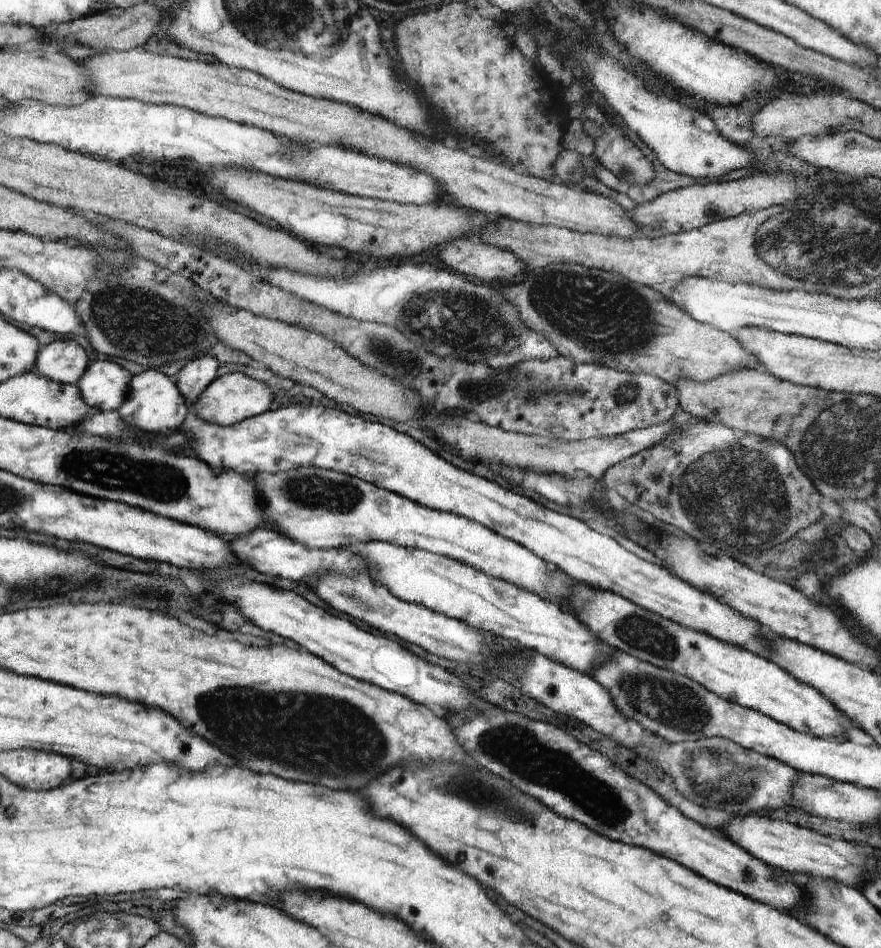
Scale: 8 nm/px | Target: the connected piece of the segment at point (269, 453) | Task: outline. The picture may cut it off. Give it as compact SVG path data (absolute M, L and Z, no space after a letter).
M298 404L298 406L284 406L278 410L270 408L268 412L259 414L257 417L250 417L245 421L237 422L236 425L223 427L203 422L195 413L193 406L190 405L184 426L189 438L192 439L189 442L191 454L202 459L216 471L233 470L246 474L274 474L282 471L290 472L298 467L312 466L346 472L356 478L366 478L366 482L374 482L376 486L394 490L396 494L406 494L406 498L410 498L414 502L422 502L422 506L482 523L482 526L530 549L553 568L566 572L572 580L577 580L578 583L622 595L622 598L630 599L634 604L686 628L709 634L718 640L736 646L743 646L764 658L773 657L770 638L762 634L764 628L756 620L742 616L734 608L726 606L712 595L687 583L680 576L672 574L666 567L639 558L636 554L624 549L612 537L596 532L594 528L588 527L580 520L558 513L554 509L548 509L548 507L544 507L544 504L526 495L514 494L514 492L498 486L496 482L480 478L480 475L474 476L474 474L458 470L450 462L442 460L440 456L436 456L434 452L424 448L422 444L414 442L410 436L400 434L384 424L366 422L360 416L350 416L336 408L300 406Z

